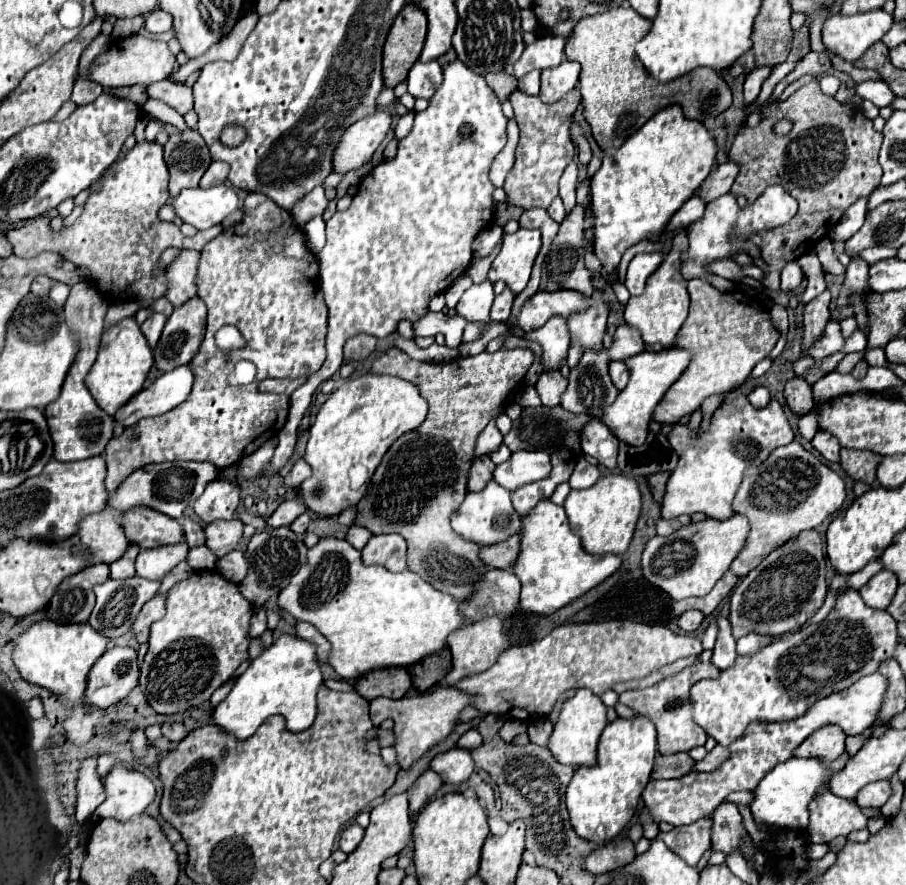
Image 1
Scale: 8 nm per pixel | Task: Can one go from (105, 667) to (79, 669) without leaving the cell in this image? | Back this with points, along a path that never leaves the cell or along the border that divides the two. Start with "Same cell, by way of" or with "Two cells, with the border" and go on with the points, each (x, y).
Two cells, with the border (94, 710), (94, 706), (90, 706), (86, 702), (87, 677), (93, 665), (108, 650)

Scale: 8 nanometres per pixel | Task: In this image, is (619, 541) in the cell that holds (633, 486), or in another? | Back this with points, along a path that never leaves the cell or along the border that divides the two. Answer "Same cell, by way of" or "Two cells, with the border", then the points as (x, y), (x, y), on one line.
Same cell, by way of (611, 524)

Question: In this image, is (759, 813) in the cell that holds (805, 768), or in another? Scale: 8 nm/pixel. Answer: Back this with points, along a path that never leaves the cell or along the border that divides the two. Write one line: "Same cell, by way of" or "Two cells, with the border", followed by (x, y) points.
Same cell, by way of (770, 810)

